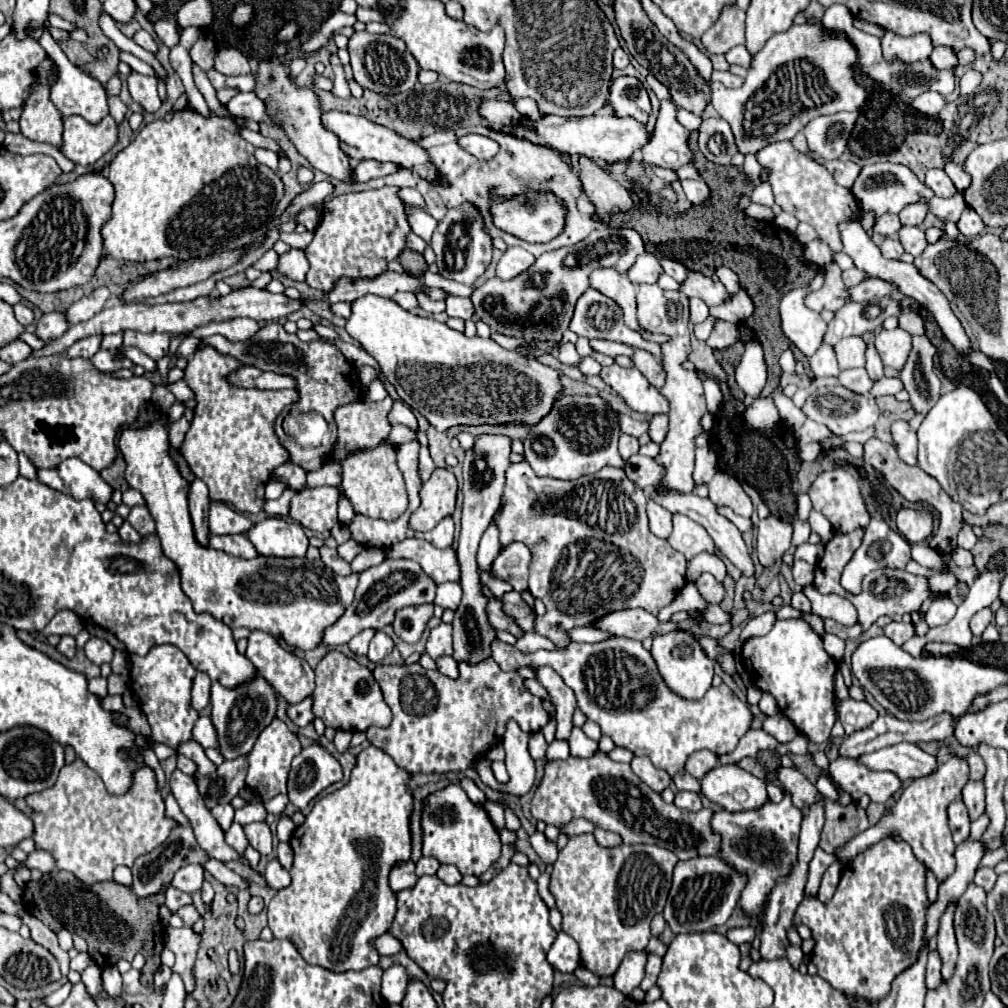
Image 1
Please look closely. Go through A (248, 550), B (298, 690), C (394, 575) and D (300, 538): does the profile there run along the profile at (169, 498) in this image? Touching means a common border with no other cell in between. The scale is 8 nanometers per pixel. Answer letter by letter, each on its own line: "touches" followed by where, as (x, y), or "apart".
A: touches (232, 554)
B: touches (264, 631)
C: touches (338, 618)
D: touches (281, 557)

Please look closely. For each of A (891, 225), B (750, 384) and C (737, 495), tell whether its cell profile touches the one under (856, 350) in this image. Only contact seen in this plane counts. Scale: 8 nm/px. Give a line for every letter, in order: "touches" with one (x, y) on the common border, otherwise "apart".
A: apart
B: apart
C: apart

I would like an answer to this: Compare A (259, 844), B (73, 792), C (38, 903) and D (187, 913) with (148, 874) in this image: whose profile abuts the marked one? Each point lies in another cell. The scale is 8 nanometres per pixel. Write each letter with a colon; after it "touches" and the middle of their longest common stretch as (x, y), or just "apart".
A: apart
B: touches (155, 847)
C: touches (135, 893)
D: apart

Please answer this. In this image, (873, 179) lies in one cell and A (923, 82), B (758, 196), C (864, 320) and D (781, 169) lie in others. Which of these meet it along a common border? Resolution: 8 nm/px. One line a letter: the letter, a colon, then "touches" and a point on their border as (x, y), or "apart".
A: apart
B: apart
C: apart
D: touches (860, 204)

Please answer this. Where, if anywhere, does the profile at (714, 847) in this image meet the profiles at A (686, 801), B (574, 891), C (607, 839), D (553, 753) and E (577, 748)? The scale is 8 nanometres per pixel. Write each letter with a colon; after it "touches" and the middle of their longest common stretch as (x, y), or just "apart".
A: touches (685, 809)
B: touches (653, 844)
C: touches (610, 830)
D: touches (558, 759)
E: touches (584, 758)

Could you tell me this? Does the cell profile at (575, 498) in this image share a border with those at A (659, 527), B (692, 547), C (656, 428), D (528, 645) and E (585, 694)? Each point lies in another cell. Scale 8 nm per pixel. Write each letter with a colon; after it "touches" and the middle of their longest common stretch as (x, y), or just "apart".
A: touches (648, 522)
B: touches (676, 550)
C: apart
D: touches (547, 638)
E: touches (565, 647)

